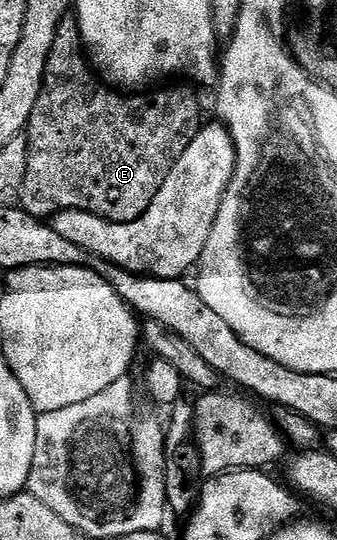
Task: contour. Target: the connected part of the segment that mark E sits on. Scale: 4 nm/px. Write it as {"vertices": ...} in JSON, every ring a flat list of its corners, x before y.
{"vertices":[[68,17,61,21,57,29,57,37,53,37,53,49,49,53,49,61,45,61,45,73,43,74,43,84,41,93,37,97,37,105,33,105,33,113,27,122,27,148,29,149,29,169,25,169,25,185,21,185,21,197,18,206,23,208,25,213,29,213,35,219,44,221,50,220,57,213,68,211,69,209,81,209,85,213,93,213,102,219,108,219,114,223,132,223,137,221,153,205,153,197,157,197,157,189,165,182,165,177,169,177,173,165,189,149,189,141,197,137,201,126,199,120,199,99,187,87,167,87,164,91,152,90,150,93,124,93,119,89,112,89,106,83,100,81,94,70,89,66,89,60,85,54,83,38,79,32,78,18]]}

